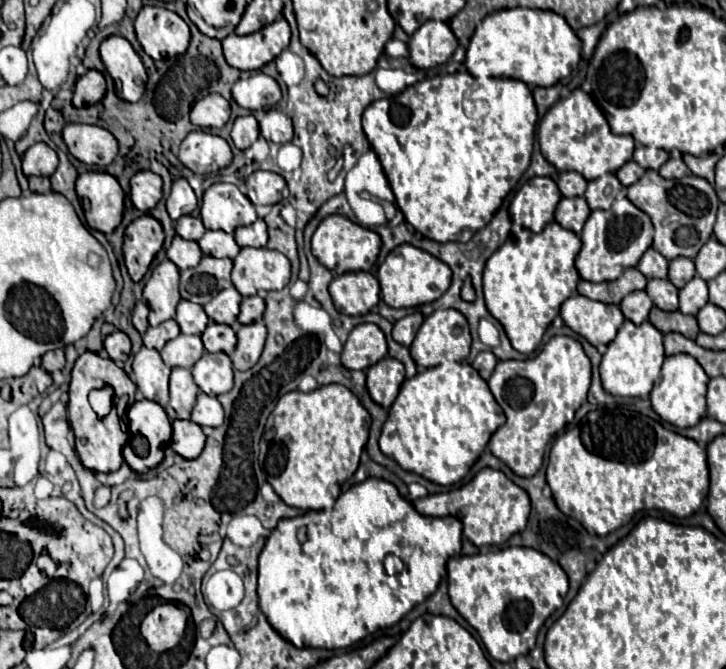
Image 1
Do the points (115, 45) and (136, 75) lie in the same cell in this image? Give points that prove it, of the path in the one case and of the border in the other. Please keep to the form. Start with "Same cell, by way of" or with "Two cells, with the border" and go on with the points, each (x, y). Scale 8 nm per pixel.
Same cell, by way of (130, 57)

